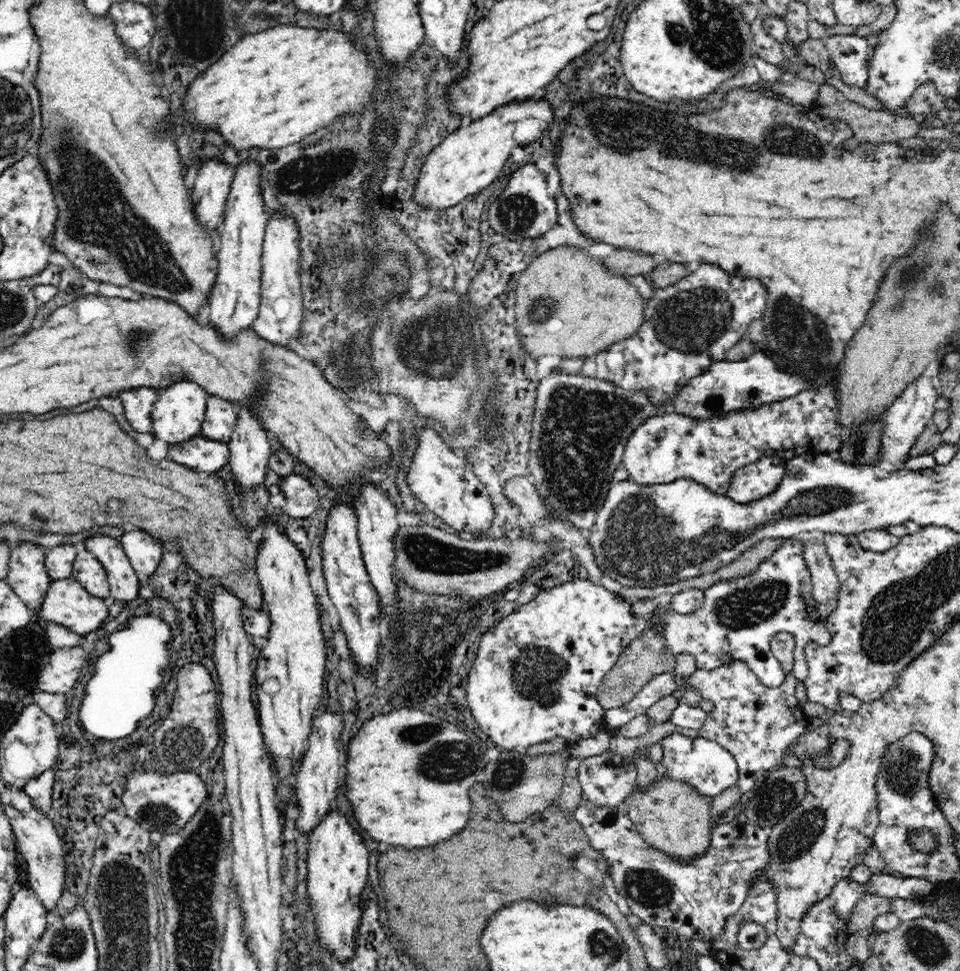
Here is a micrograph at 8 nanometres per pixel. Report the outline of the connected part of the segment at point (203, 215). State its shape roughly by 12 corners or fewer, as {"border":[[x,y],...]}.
{"border":[[220,158],[199,160],[192,200],[212,234],[221,226],[235,173]]}

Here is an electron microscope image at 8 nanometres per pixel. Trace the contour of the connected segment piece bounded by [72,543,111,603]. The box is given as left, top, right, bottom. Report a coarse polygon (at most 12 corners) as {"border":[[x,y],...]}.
{"border":[[83,543],[76,546],[72,578],[111,602],[105,568]]}

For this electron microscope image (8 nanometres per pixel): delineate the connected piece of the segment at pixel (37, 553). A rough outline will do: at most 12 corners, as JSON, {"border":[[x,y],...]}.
{"border":[[22,541],[10,551],[5,579],[38,614],[52,580],[46,548]]}

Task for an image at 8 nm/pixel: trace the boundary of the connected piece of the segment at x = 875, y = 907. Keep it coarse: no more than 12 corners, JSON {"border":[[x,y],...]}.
{"border":[[864,898],[848,917],[849,934],[891,912],[889,898]]}

